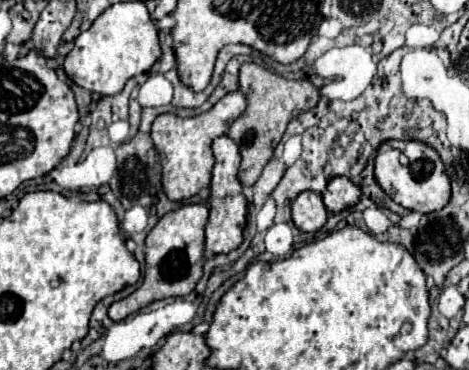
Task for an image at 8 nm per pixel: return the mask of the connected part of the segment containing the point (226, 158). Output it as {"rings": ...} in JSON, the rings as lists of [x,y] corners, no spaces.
{"rings":[[[218,136],[212,142],[212,150],[214,150],[216,164],[212,172],[212,184],[210,184],[210,218],[206,222],[206,250],[214,254],[228,254],[242,244],[242,230],[246,224],[248,202],[236,178],[238,166],[240,166],[240,150],[236,142],[228,136]]]}

